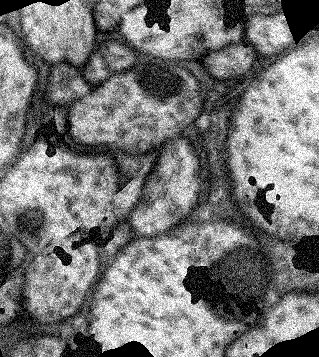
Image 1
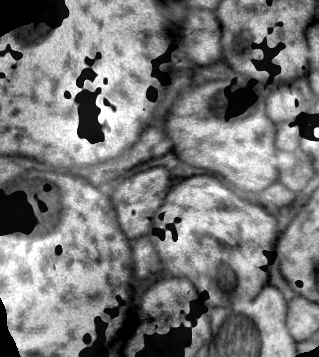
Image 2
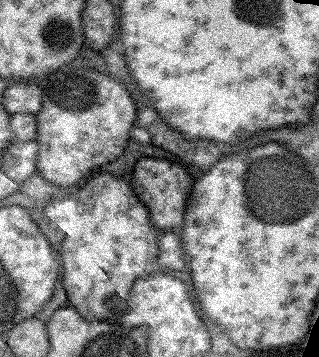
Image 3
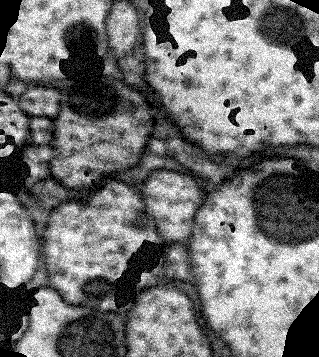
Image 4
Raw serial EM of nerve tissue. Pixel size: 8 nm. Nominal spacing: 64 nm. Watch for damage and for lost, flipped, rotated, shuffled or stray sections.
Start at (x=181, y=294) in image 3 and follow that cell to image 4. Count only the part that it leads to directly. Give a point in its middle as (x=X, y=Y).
(x=165, y=343)

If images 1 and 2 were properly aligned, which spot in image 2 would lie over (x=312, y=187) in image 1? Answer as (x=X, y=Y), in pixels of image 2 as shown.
(x=46, y=105)

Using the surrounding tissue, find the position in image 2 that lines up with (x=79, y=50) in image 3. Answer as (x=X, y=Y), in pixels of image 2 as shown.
(x=223, y=62)

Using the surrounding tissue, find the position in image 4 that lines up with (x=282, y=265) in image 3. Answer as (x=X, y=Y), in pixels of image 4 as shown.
(x=287, y=286)

